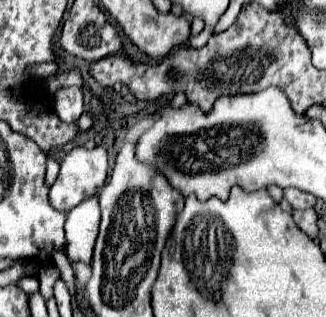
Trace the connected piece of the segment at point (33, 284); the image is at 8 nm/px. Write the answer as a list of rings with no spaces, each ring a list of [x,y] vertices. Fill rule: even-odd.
[[[25,277],[17,282],[18,286],[26,293],[31,294],[39,291],[40,280],[38,277]]]

